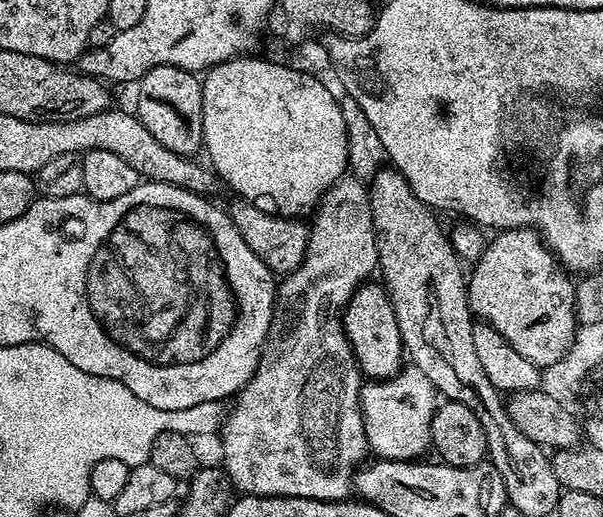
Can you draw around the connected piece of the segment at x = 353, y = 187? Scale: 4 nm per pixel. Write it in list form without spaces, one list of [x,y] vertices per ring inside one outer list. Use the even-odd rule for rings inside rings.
[[[346,175],[334,183],[325,192],[325,198],[315,210],[309,233],[309,246],[305,252],[303,263],[293,273],[288,274],[277,287],[277,308],[273,314],[273,326],[269,329],[269,340],[265,342],[265,351],[261,354],[261,361],[257,364],[255,375],[241,388],[232,402],[233,410],[226,412],[223,424],[219,430],[221,437],[221,457],[225,460],[223,470],[228,475],[234,490],[245,495],[255,497],[298,497],[299,499],[319,499],[320,501],[344,501],[354,492],[355,478],[359,473],[359,466],[366,460],[365,453],[370,447],[364,431],[364,415],[361,413],[360,393],[363,386],[361,366],[357,364],[357,357],[349,342],[349,334],[345,332],[343,314],[349,307],[349,301],[362,285],[370,280],[372,273],[378,272],[377,235],[375,223],[372,219],[369,191],[364,180],[353,175]]]

